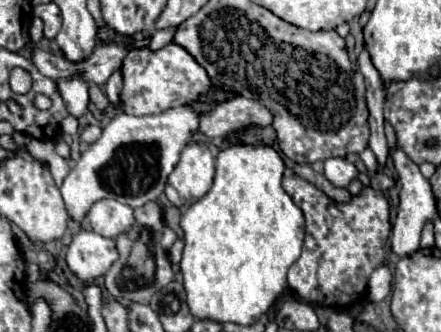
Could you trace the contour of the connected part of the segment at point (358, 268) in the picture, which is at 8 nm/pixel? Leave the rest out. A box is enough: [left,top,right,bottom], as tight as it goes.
[282,172,390,308]

